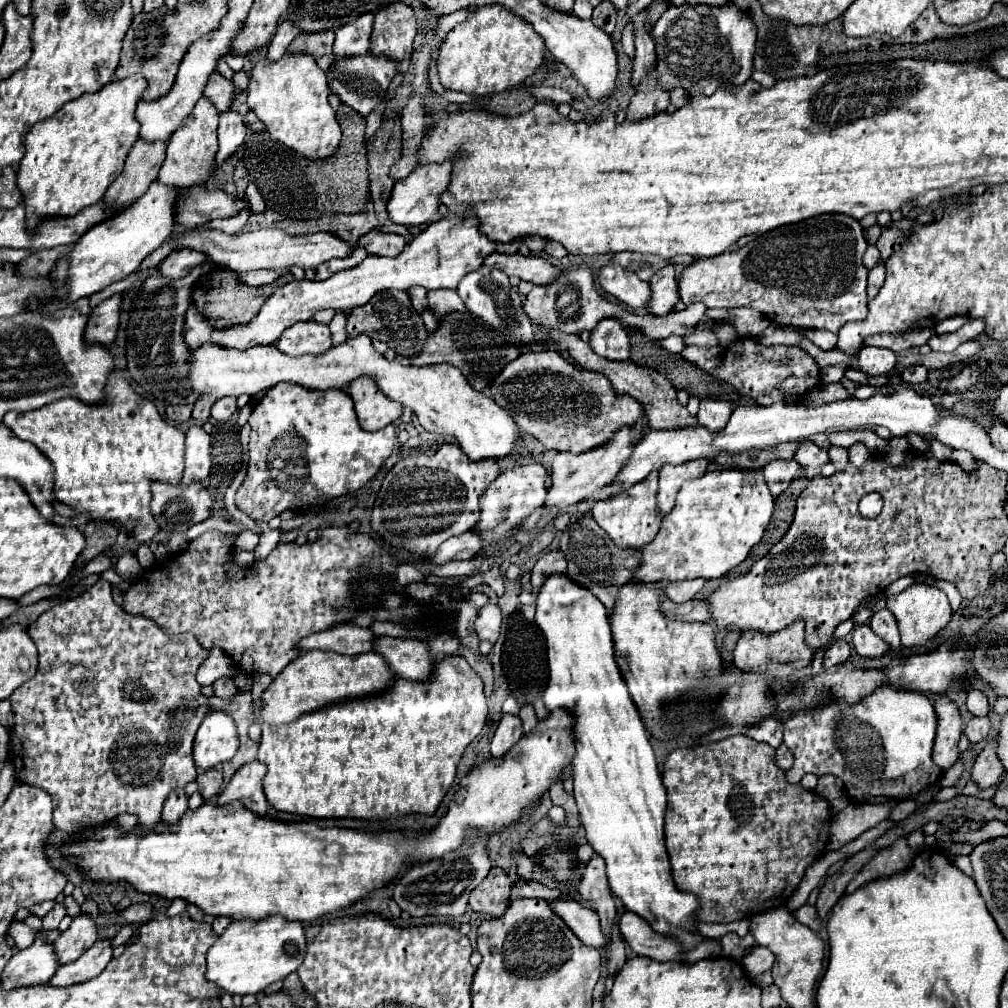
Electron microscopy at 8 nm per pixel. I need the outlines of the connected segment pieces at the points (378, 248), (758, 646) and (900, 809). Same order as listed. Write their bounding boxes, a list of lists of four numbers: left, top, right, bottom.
[[359,231,405,257],[733,623,813,677],[889,801,917,821]]

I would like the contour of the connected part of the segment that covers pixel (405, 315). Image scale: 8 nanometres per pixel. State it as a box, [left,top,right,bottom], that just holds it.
[347,291,427,359]

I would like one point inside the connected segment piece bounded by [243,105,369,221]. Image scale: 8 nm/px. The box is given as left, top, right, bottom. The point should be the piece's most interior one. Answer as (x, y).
(293, 186)

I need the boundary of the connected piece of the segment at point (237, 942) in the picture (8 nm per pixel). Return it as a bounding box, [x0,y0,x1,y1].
[207,915,305,995]

